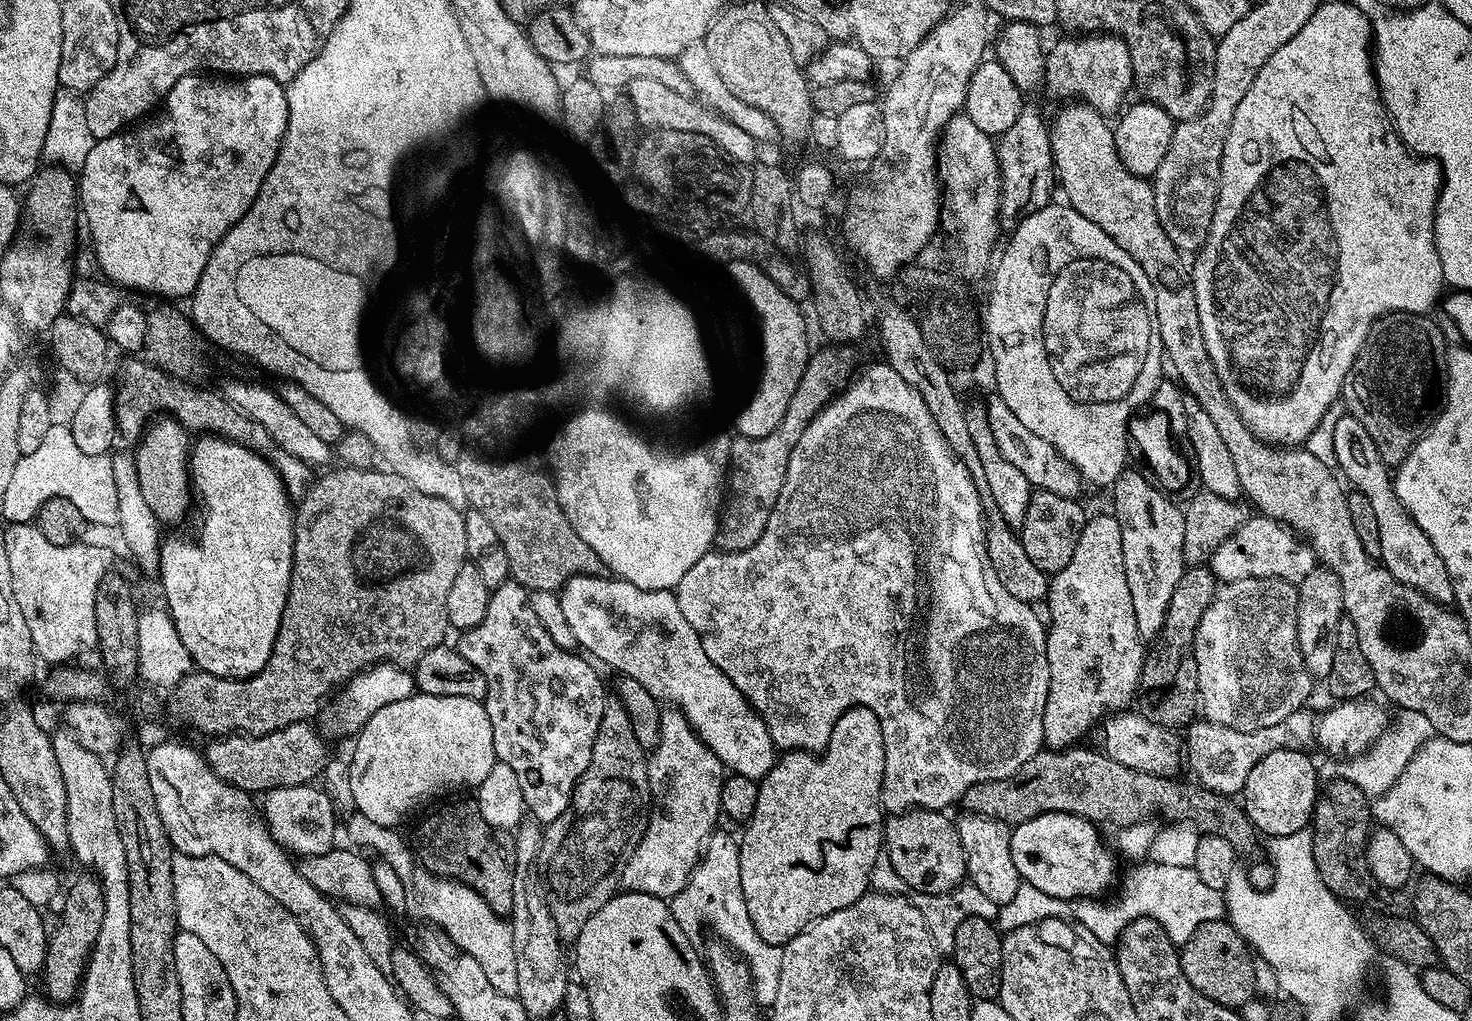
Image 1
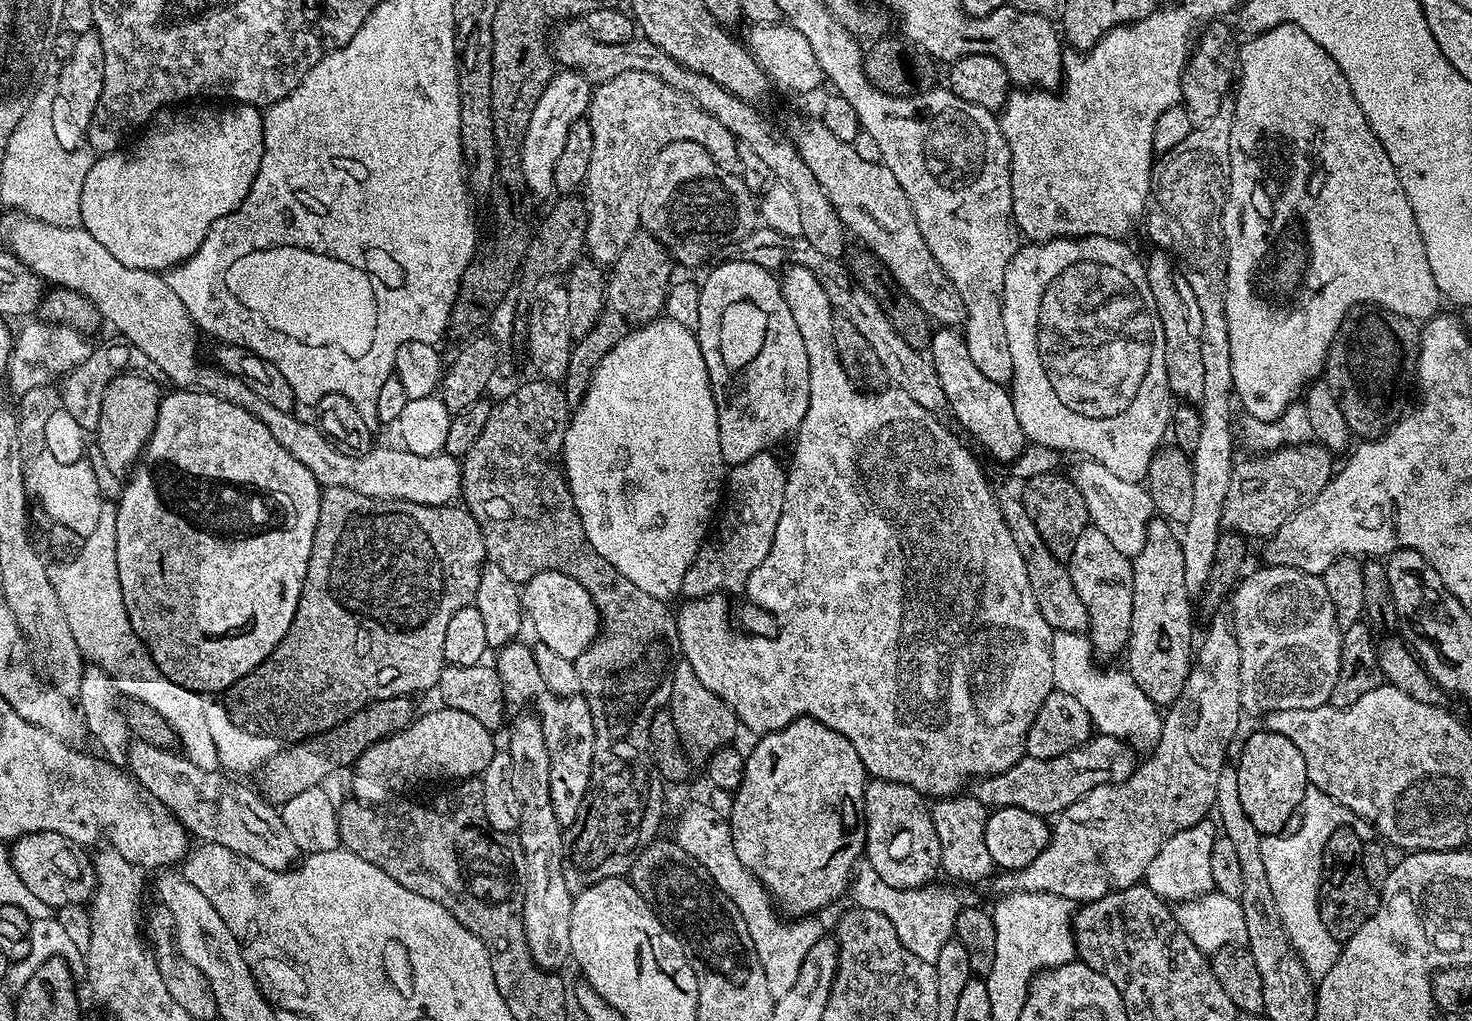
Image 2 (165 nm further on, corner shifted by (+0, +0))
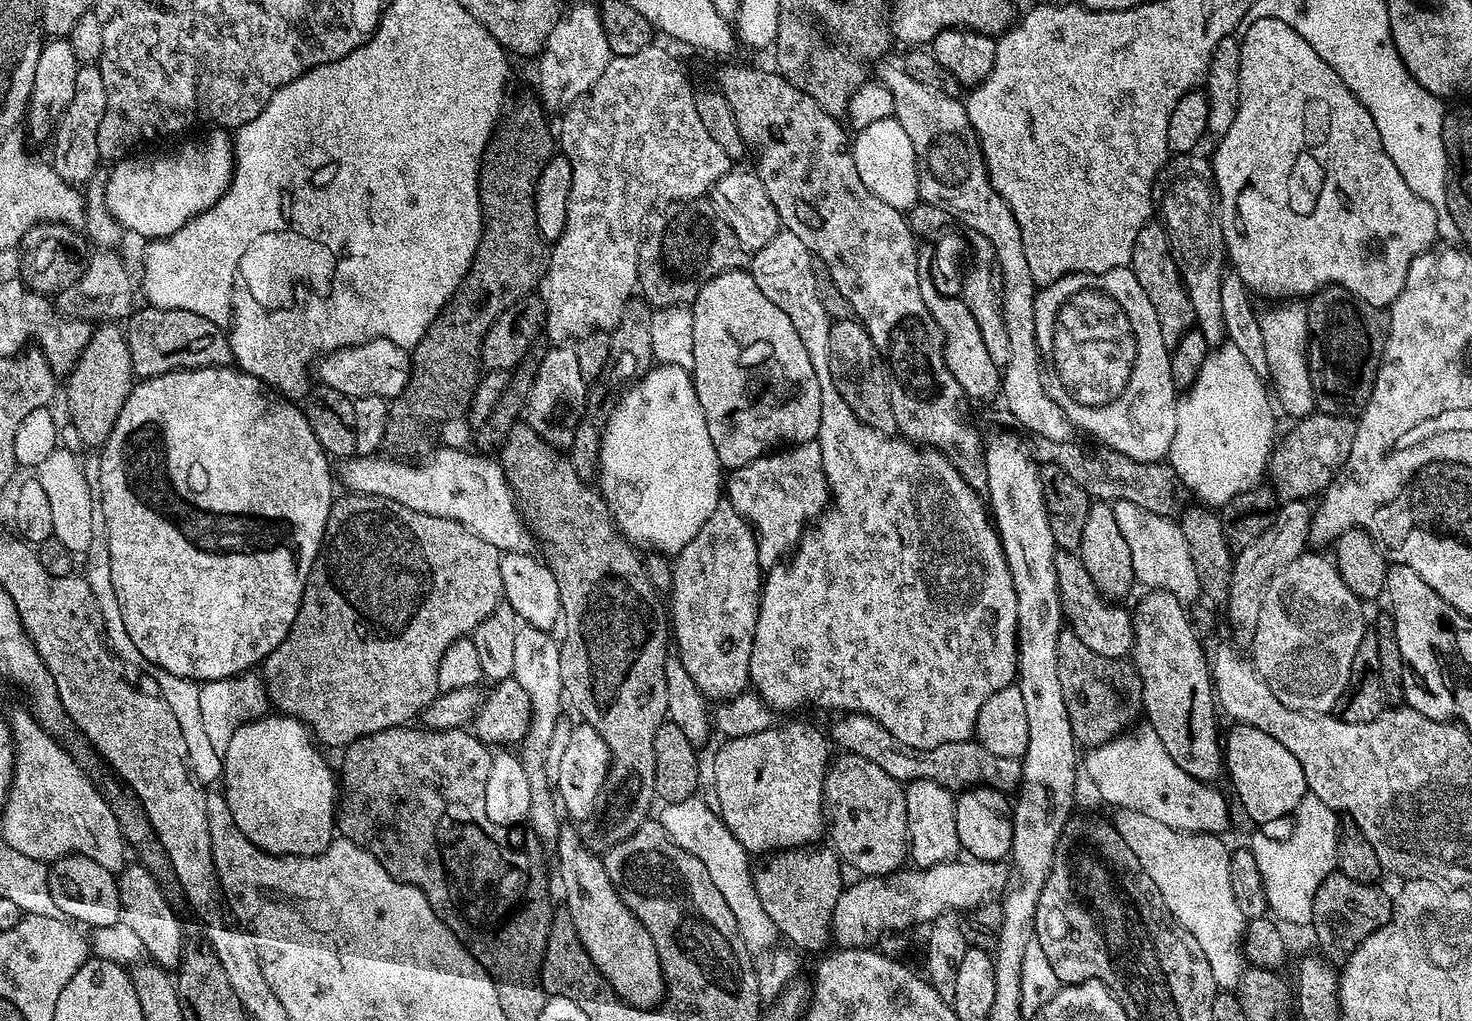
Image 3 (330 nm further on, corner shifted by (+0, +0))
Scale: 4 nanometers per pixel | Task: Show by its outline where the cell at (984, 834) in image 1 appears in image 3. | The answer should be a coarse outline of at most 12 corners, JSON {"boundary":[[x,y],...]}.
{"boundary":[[938,782],[905,787],[917,869],[961,855],[956,796]]}

